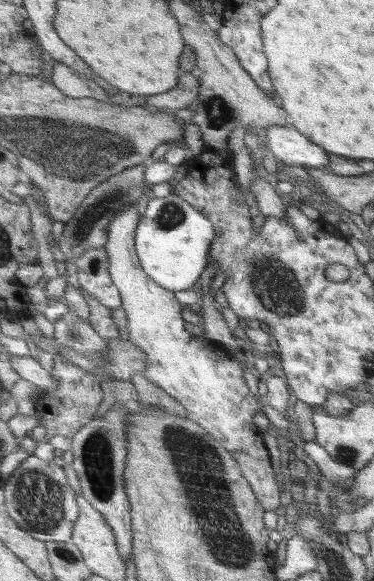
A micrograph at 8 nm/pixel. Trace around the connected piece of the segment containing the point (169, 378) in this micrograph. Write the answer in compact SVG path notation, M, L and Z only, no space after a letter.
M136 204L129 205L126 210L116 214L108 226L108 239L104 249L109 259L109 274L114 285L119 289L121 295L121 305L127 315L127 328L129 331L129 340L133 345L137 345L146 354L146 370L142 373L155 383L158 388L163 389L168 395L171 395L187 409L187 418L198 422L204 429L211 434L220 445L227 449L236 461L240 461L240 469L244 469L245 478L250 482L255 496L260 500L264 509L278 512L282 509L280 505L280 493L276 485L276 475L274 469L270 467L270 455L264 447L262 433L259 426L256 425L255 416L258 413L258 405L254 395L248 391L246 381L242 377L242 367L238 359L230 357L226 351L210 345L210 340L205 337L192 337L184 329L184 319L182 319L182 304L174 296L174 292L164 289L164 286L158 285L152 277L146 275L143 266L139 261L138 253L135 249L136 225L140 221L138 217L138 208Z

